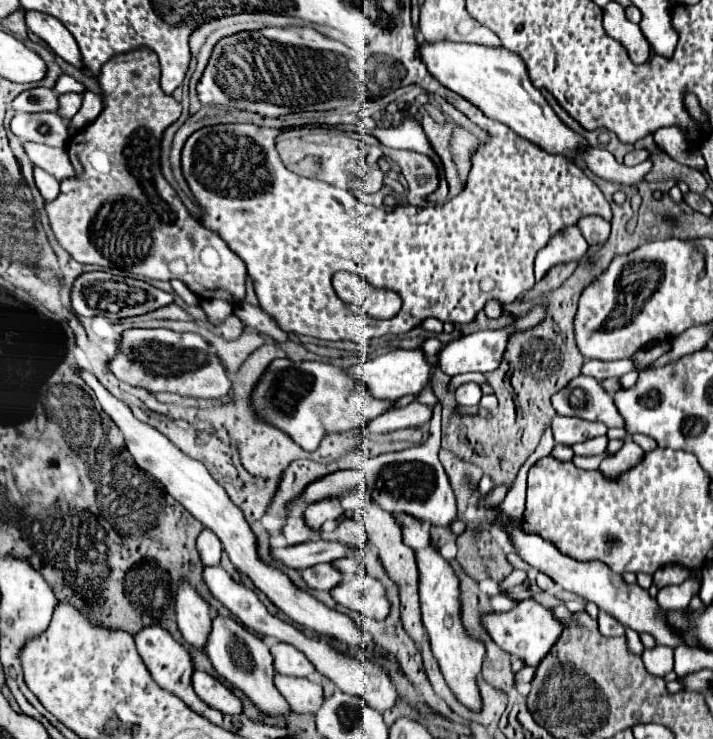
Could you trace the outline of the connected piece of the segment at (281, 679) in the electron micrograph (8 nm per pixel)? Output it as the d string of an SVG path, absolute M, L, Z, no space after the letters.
M276 675L274 679L276 679L278 691L290 703L294 713L310 713L310 715L314 715L318 711L318 707L324 703L320 683L314 683L310 679L284 677L284 675Z

